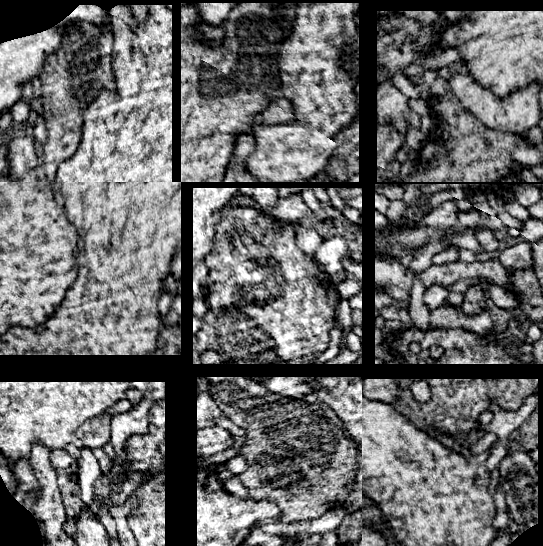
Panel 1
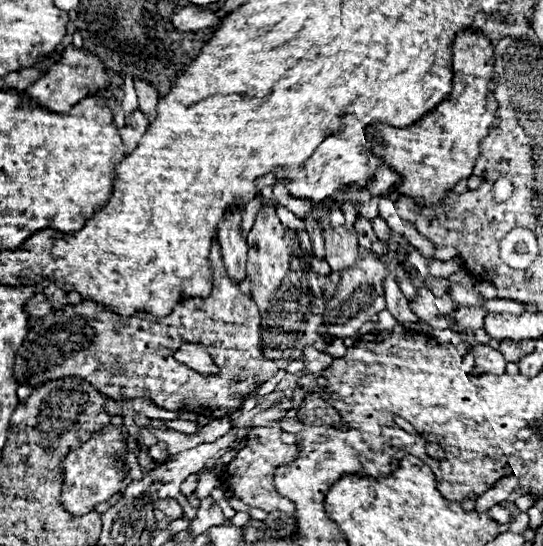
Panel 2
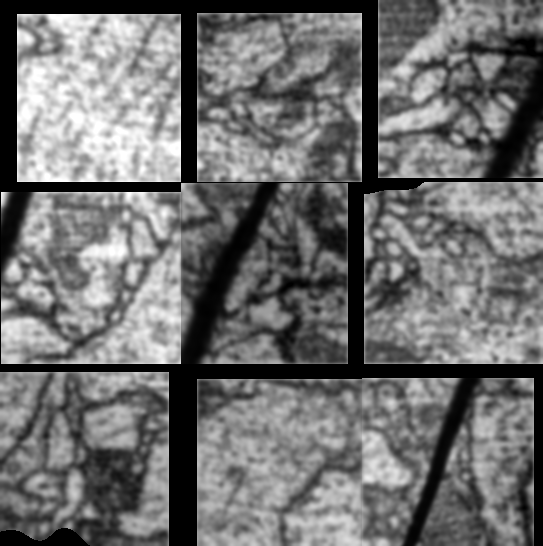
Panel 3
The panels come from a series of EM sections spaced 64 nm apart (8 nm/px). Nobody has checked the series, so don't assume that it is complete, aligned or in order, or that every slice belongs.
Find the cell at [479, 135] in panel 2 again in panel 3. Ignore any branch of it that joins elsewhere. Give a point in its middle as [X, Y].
[508, 426]

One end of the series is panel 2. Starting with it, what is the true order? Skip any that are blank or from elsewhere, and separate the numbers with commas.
2, 3, 1

